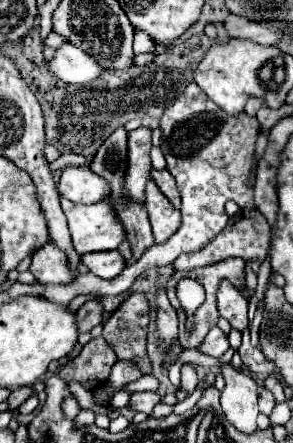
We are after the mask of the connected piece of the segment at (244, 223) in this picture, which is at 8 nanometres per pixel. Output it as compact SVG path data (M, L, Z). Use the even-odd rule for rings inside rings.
M243 210L241 214L233 216L229 220L231 224L225 226L225 230L221 230L221 234L217 234L217 238L213 238L213 242L207 242L201 250L193 252L193 254L181 254L175 262L173 268L177 270L191 270L195 266L207 266L225 258L240 257L244 259L247 264L253 262L263 262L267 258L267 250L269 250L269 234L271 234L271 226L265 220L265 216L259 210Z

